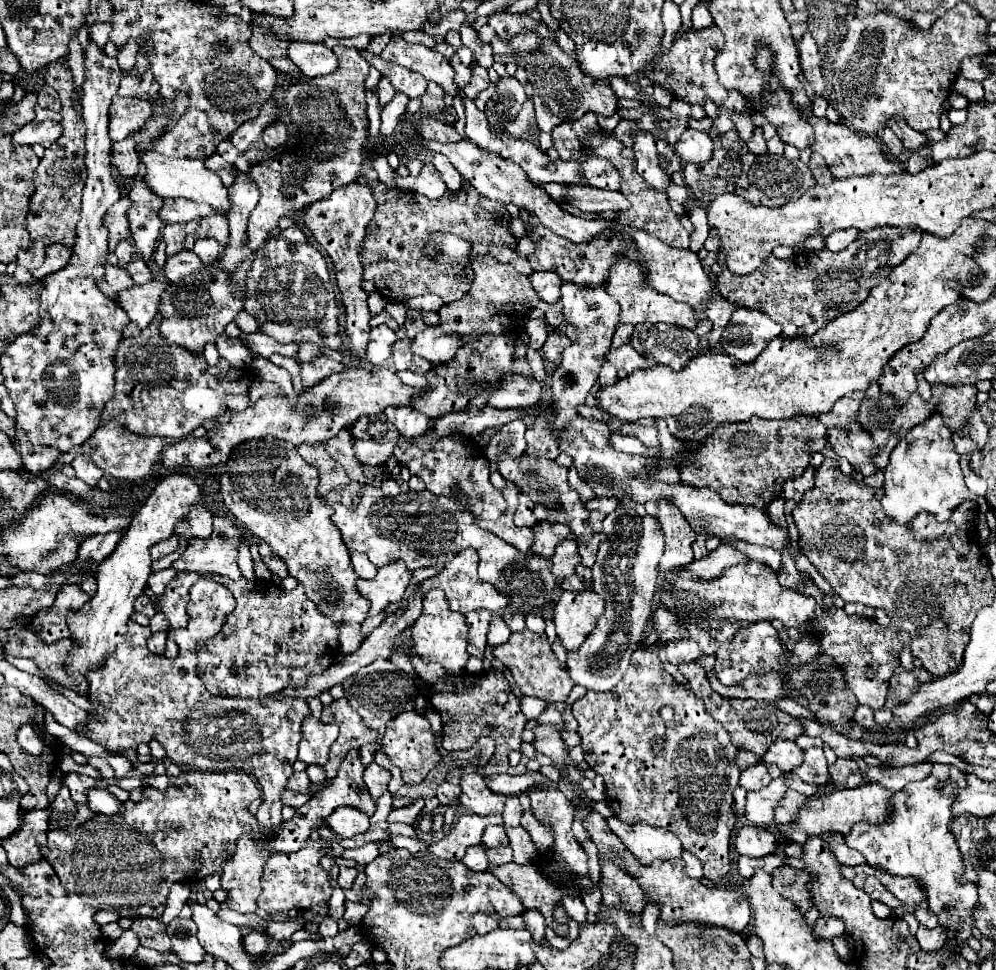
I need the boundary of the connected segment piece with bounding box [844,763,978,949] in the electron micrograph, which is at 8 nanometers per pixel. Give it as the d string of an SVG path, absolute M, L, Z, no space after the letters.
M934 763L930 777L910 783L910 785L906 785L906 789L902 789L902 791L894 793L894 797L890 797L890 801L894 801L894 817L890 817L890 821L878 823L878 825L870 825L866 821L862 821L862 823L854 825L854 829L844 837L846 845L858 849L866 857L868 865L880 867L892 875L916 877L924 885L924 891L926 891L928 903L930 903L930 911L940 917L940 925L948 927L948 939L956 935L958 949L962 947L964 941L968 941L972 937L972 925L974 925L972 911L974 911L974 905L978 903L976 885L966 883L962 879L962 875L964 875L962 855L960 855L954 835L948 829L948 825L952 821L952 803L954 803L956 789L964 789L964 787L966 787L966 773L962 769L958 769L954 765Z

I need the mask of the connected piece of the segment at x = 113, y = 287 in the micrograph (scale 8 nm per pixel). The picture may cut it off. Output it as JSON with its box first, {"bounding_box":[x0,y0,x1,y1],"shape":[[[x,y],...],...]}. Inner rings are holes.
{"bounding_box":[98,263,132,297],"shape":[[[104,263],[104,277],[102,281],[98,281],[98,289],[102,289],[106,295],[114,297],[118,291],[132,287],[132,279],[126,273],[126,269],[120,267],[112,267],[110,263]]]}

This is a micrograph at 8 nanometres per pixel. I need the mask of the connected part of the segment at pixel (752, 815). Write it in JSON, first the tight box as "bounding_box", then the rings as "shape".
{"bounding_box":[746,778,788,827],"shape":[[[784,778],[773,779],[766,789],[760,791],[752,791],[747,794],[746,798],[746,819],[758,827],[766,827],[770,825],[770,821],[774,821],[774,809],[776,803],[780,801],[788,790],[784,782]]]}

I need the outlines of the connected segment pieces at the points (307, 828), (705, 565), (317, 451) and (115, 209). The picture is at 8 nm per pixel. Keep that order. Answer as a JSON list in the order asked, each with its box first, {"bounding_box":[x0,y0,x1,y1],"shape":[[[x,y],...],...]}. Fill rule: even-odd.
[{"bounding_box":[270,749,376,853],"shape":[[[352,749],[352,751],[342,759],[342,765],[340,765],[340,769],[338,769],[336,779],[334,779],[330,785],[318,789],[318,791],[310,797],[310,801],[308,801],[306,805],[302,805],[300,809],[296,809],[296,815],[294,815],[288,823],[282,823],[282,825],[280,825],[278,835],[272,839],[272,847],[270,847],[272,853],[290,853],[290,849],[298,851],[298,849],[308,841],[310,831],[312,831],[314,827],[318,827],[318,825],[320,825],[336,807],[340,807],[340,805],[352,805],[352,807],[358,807],[360,811],[364,811],[366,815],[372,815],[374,809],[376,809],[376,801],[370,797],[368,789],[364,787],[364,781],[362,779],[363,770],[364,766],[362,765],[362,759],[360,759],[358,749]]]},{"bounding_box":[685,543,748,581],"shape":[[[720,543],[718,549],[714,549],[706,559],[694,561],[685,570],[696,573],[702,581],[710,581],[714,577],[718,577],[726,567],[738,565],[738,563],[746,563],[748,557],[742,555],[738,549],[734,549],[734,545],[728,543]]]},{"bounding_box":[298,443,350,496],"shape":[[[304,443],[304,445],[298,447],[298,453],[302,453],[302,457],[318,469],[318,473],[320,474],[318,491],[321,495],[328,496],[328,493],[333,489],[350,483],[350,477],[346,475],[346,471],[342,469],[342,465],[336,463],[324,451],[322,443],[316,443],[316,445]]]},{"bounding_box":[102,197,132,251],"shape":[[[122,197],[118,203],[114,203],[106,211],[106,217],[102,219],[102,225],[108,229],[108,251],[114,251],[118,241],[132,237],[130,227],[128,227],[128,219],[126,219],[128,207],[130,207],[128,197]]]}]

